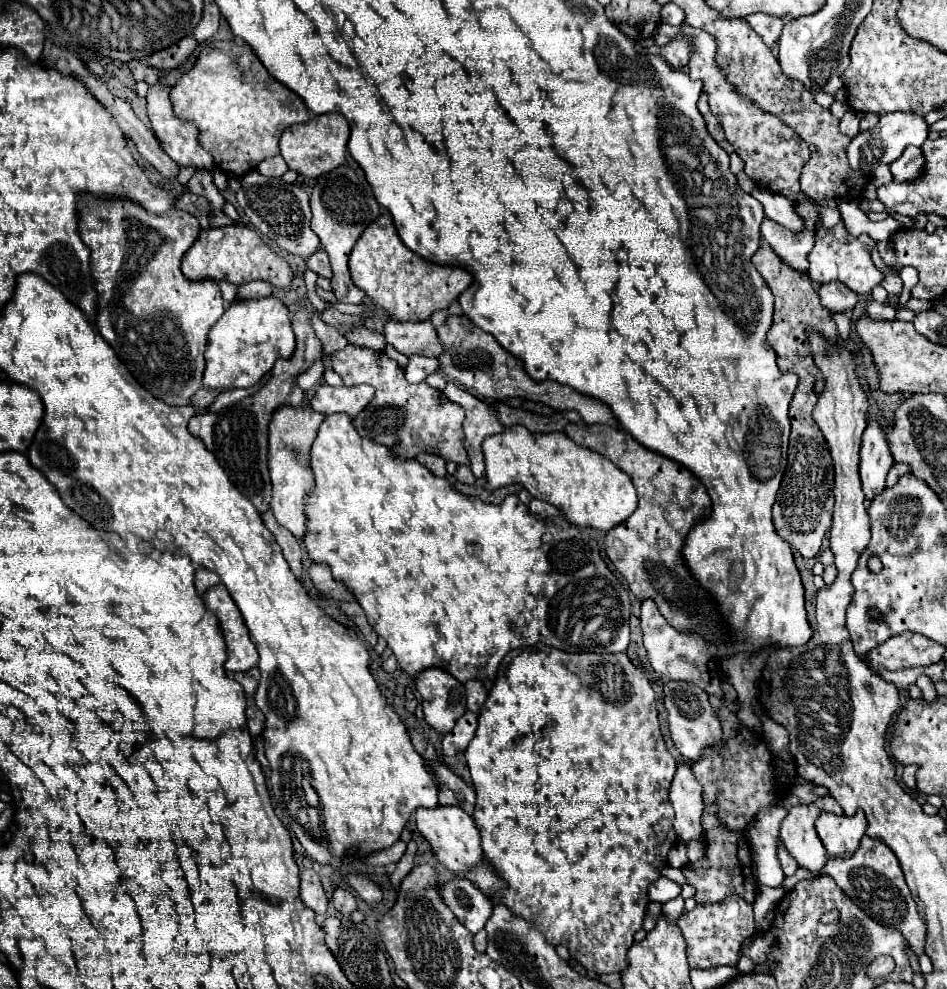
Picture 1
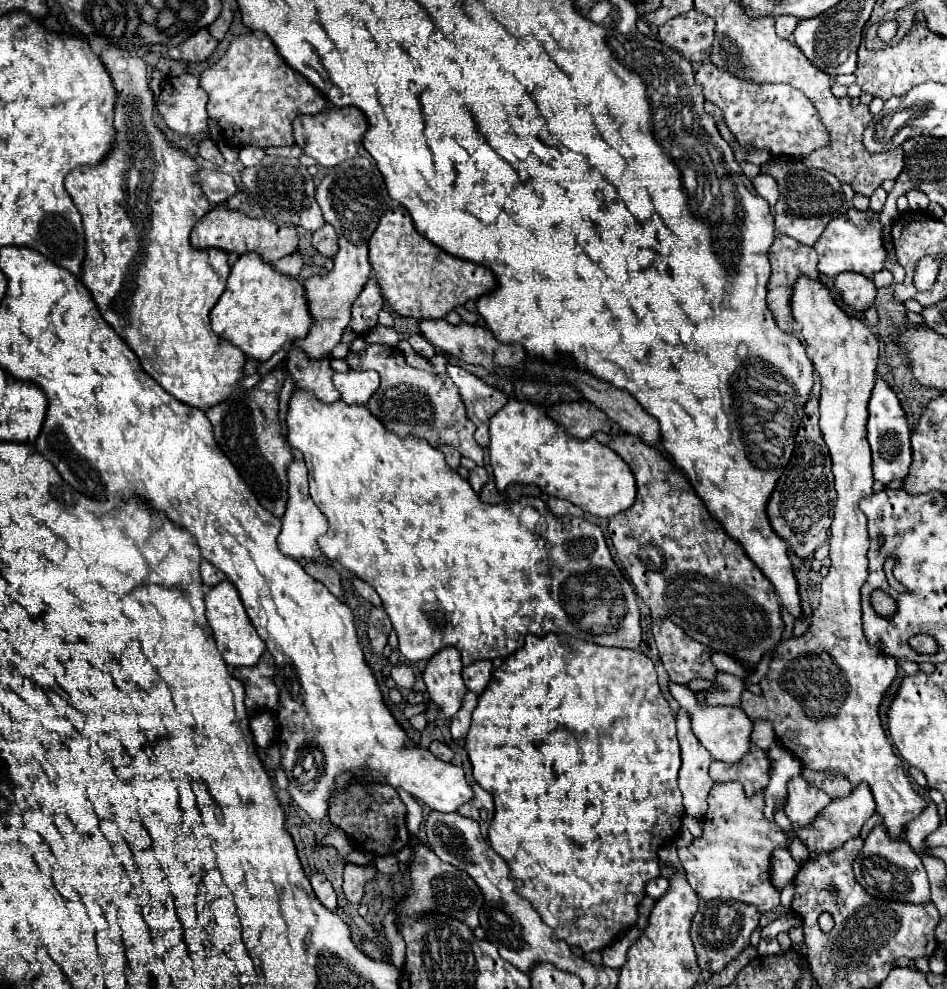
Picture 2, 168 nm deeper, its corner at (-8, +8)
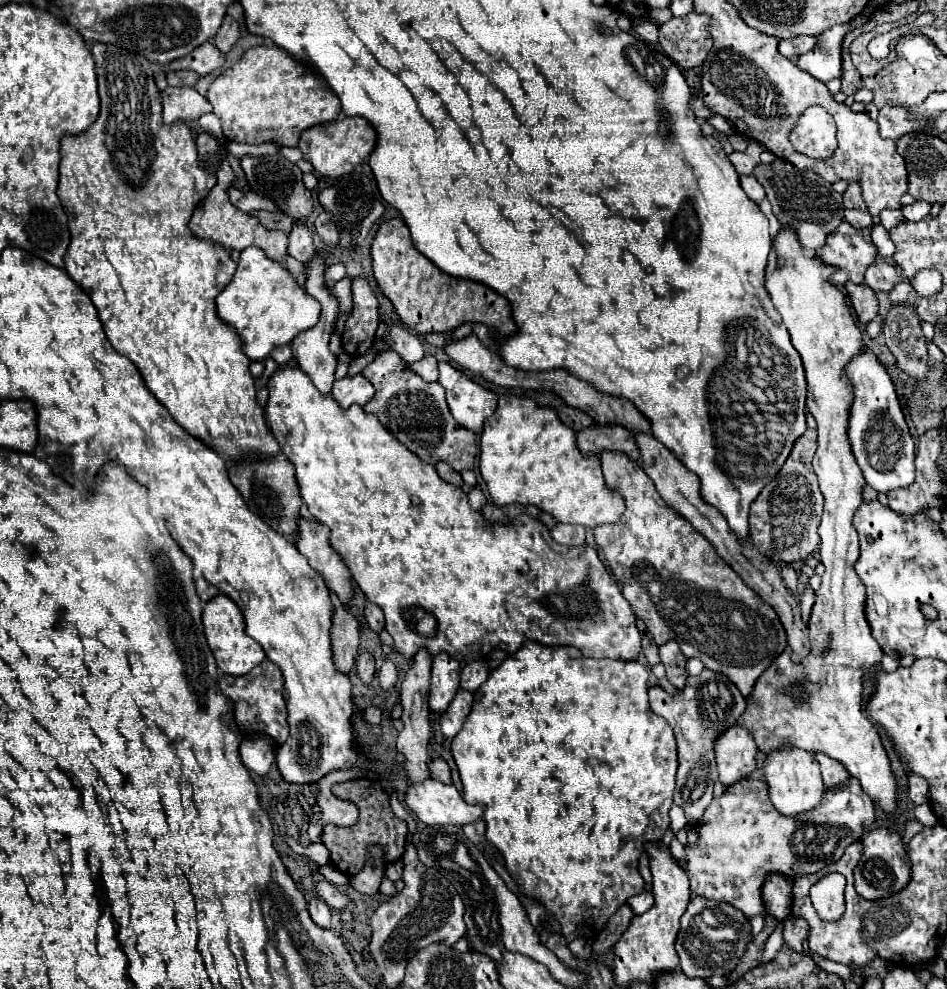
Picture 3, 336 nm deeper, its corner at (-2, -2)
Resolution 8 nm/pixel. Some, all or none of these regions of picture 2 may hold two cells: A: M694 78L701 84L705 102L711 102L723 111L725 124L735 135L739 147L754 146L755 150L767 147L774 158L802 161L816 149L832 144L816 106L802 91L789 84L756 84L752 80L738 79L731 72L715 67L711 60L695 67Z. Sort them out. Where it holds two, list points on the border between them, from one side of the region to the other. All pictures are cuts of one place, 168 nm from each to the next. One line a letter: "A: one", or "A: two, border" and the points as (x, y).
A: one

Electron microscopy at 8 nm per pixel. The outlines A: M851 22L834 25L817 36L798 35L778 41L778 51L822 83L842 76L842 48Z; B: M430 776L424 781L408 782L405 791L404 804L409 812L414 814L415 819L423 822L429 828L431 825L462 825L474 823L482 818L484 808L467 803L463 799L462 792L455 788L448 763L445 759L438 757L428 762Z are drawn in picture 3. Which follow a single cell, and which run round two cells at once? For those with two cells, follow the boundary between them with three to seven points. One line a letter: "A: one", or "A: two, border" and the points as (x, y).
A: two, border (816, 36), (816, 41), (810, 49), (802, 52), (795, 60)
B: two, border (429, 776), (445, 783), (451, 783)

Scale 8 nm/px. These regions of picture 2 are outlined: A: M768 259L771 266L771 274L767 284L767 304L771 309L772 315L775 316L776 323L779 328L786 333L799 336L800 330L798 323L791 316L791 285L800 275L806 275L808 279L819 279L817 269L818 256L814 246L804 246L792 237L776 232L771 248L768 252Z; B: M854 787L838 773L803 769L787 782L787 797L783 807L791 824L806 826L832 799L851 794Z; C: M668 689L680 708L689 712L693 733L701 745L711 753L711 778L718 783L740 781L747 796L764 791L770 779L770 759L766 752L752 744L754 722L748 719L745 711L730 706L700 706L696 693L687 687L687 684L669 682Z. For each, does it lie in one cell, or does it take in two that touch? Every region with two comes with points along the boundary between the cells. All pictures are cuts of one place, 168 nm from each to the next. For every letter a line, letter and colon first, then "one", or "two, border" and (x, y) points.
A: one
B: two, border (803, 771), (803, 775), (810, 782), (824, 790), (832, 798)
C: two, border (751, 743), (744, 755), (734, 763), (717, 759), (713, 760)

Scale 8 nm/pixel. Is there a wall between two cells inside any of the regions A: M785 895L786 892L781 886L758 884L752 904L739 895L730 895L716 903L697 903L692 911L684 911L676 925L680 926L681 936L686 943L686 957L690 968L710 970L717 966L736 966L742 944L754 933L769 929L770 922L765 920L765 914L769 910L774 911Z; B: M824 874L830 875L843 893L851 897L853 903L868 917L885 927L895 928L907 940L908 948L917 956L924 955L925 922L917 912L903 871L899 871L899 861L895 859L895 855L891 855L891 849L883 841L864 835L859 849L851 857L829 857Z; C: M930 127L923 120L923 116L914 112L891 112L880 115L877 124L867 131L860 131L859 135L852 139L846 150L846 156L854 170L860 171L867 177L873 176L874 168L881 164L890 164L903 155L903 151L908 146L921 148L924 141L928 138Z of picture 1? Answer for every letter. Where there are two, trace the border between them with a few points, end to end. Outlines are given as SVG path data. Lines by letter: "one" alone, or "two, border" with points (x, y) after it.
A: two, border (752, 904), (754, 926), (757, 931)
B: one
C: one

